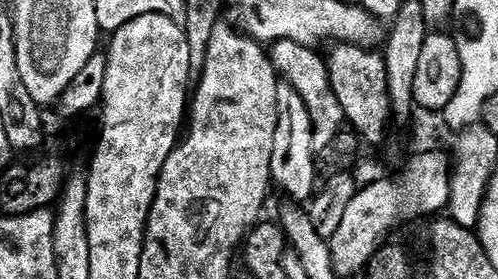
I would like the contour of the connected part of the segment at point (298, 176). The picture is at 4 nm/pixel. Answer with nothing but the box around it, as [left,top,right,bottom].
[270,80,317,203]

